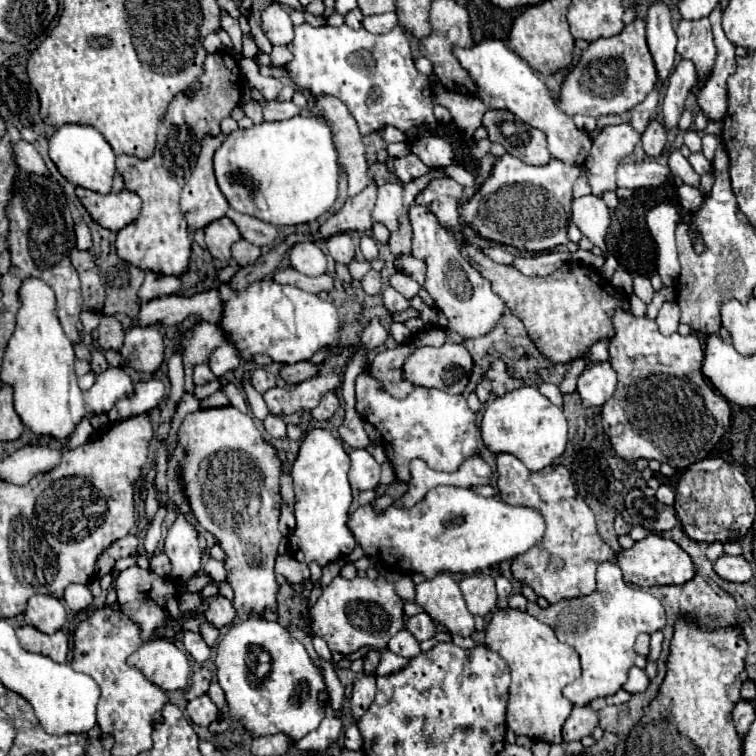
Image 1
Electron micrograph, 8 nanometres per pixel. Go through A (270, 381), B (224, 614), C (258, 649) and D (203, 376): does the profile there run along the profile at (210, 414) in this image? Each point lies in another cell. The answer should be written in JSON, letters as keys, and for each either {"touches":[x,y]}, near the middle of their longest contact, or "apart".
{"A":"apart","B":{"touches":[234,608]},"C":{"touches":[260,617]},"D":"apart"}

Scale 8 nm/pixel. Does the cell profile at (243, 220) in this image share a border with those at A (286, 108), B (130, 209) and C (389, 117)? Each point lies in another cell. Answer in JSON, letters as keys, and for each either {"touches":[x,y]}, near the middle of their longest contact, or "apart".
{"A":"apart","B":"apart","C":"apart"}

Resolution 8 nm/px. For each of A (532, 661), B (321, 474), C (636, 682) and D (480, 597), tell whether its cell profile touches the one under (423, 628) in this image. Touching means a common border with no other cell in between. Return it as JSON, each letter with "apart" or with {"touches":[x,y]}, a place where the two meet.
{"A":"apart","B":"apart","C":"apart","D":"apart"}

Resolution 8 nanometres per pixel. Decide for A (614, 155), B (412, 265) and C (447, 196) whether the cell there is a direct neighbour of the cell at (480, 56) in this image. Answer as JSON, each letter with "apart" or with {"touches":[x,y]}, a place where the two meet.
{"A":{"touches":[589,150]},"B":"apart","C":"apart"}

